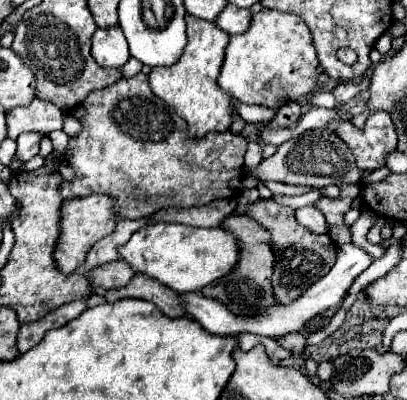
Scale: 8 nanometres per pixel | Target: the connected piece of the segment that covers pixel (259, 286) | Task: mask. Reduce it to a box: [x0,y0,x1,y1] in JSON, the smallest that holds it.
[203,214,279,316]

